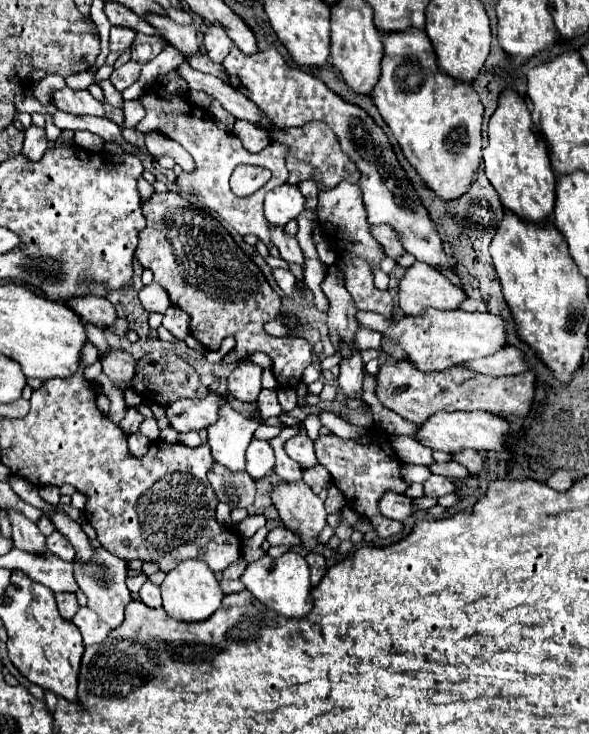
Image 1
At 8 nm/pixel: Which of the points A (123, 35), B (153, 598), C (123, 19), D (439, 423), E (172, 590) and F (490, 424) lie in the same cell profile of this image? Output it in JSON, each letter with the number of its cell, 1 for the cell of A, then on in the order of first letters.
{"A":1,"B":2,"C":3,"D":4,"E":5,"F":4}

